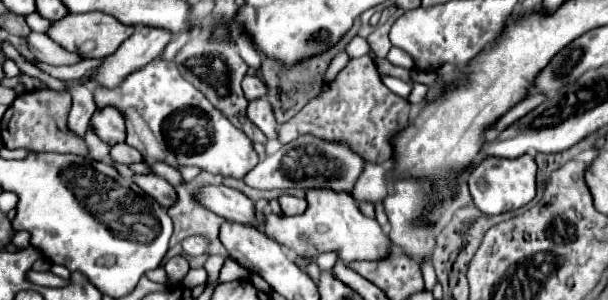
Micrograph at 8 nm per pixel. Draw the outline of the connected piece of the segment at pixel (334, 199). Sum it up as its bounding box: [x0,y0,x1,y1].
[265,187,389,259]

